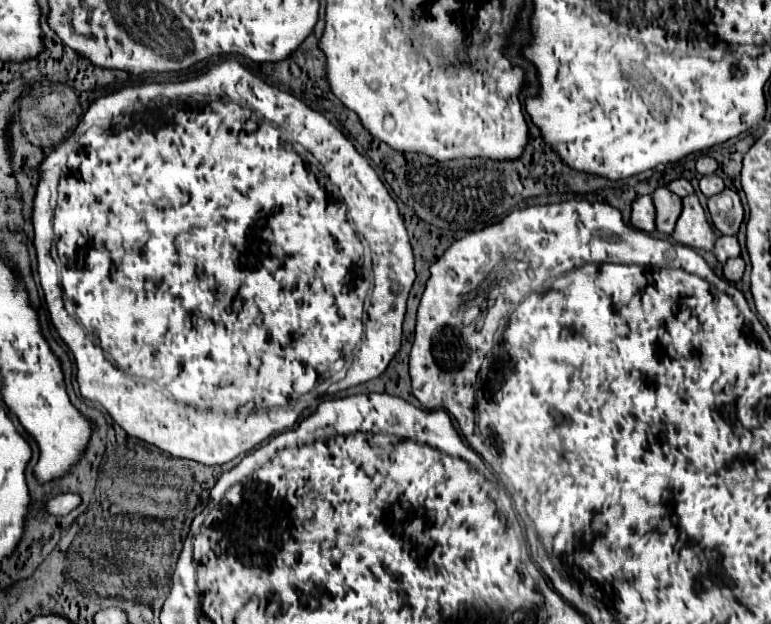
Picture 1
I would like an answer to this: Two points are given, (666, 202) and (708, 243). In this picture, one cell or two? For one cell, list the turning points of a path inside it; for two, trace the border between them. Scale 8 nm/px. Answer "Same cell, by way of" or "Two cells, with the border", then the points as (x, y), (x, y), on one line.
Two cells, with the border (671, 237), (673, 235), (674, 228), (676, 227), (676, 222), (678, 221), (678, 218), (680, 217), (680, 214), (683, 210), (682, 199)

